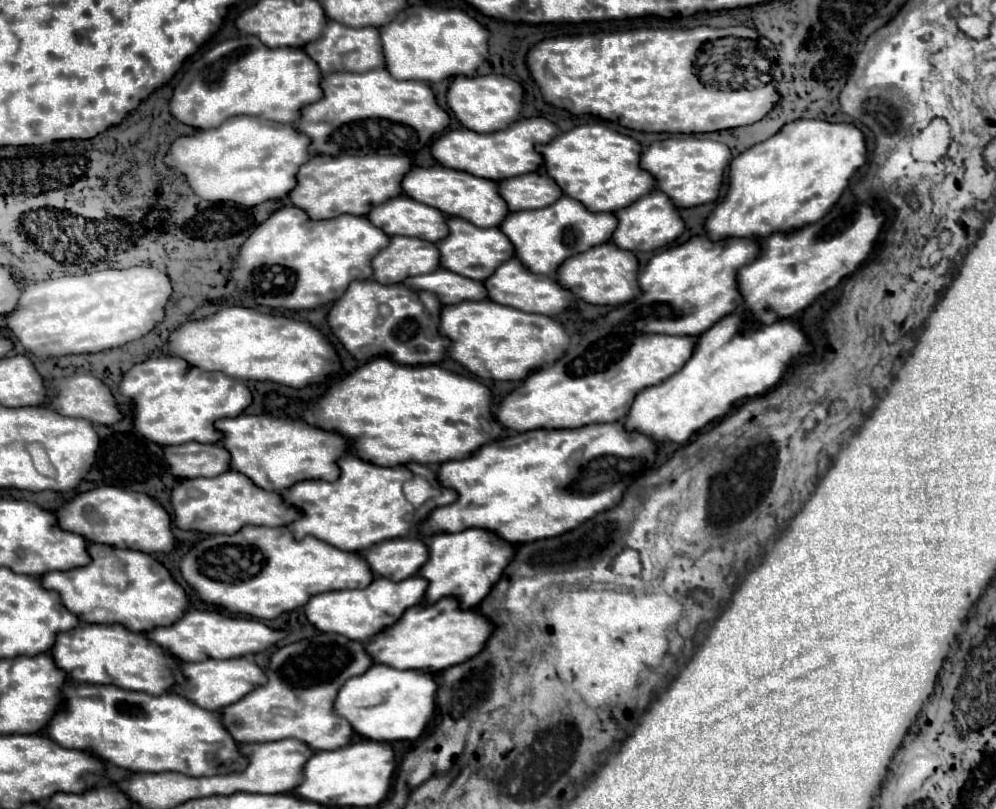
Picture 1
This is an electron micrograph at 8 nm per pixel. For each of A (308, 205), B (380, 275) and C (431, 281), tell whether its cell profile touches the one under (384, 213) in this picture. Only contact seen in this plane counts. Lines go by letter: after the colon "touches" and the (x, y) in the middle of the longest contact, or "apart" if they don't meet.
A: touches (382, 202)
B: touches (413, 236)
C: apart

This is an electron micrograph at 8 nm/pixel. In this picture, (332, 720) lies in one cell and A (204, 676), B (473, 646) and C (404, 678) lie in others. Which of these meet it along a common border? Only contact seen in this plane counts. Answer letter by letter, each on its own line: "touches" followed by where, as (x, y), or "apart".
A: touches (247, 692)
B: touches (366, 653)
C: touches (336, 695)

